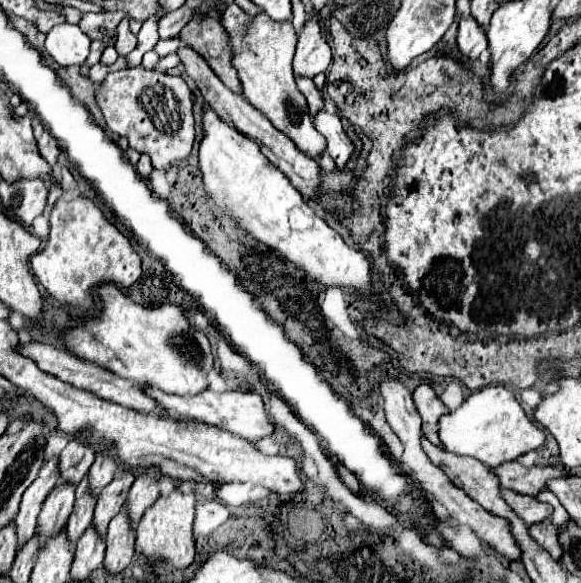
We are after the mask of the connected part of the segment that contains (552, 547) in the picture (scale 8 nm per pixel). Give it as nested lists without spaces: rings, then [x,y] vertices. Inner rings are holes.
[[[533,524],[529,526],[529,536],[543,548],[551,554],[553,560],[559,560],[561,558],[561,548],[559,548],[559,542],[557,542],[557,526],[549,524],[543,528],[543,524]]]

